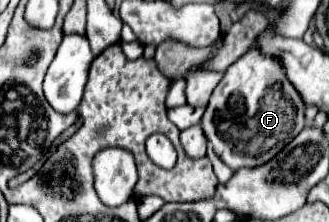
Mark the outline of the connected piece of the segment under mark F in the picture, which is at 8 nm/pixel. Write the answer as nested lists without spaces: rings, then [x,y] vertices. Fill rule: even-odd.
[[[252,46],[226,70],[224,78],[214,88],[200,126],[220,160],[232,170],[238,170],[240,166],[260,166],[260,162],[268,162],[276,156],[278,150],[304,128],[304,108],[306,106],[300,102],[296,90],[292,90],[292,84],[280,74],[280,66],[276,66],[272,58],[264,58],[264,54]]]

